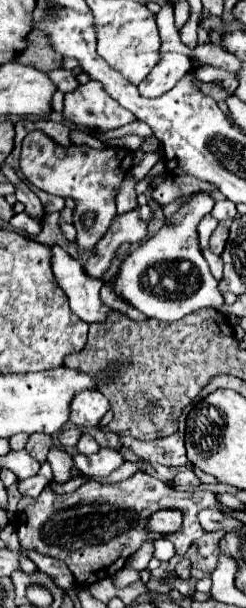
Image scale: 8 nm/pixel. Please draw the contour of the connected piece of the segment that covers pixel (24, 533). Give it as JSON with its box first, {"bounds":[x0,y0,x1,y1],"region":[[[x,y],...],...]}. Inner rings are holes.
{"bounds":[18,471,218,587],"region":[[[138,471],[126,481],[110,485],[86,481],[78,491],[68,495],[56,495],[46,487],[38,497],[22,497],[18,503],[18,521],[24,523],[18,523],[18,537],[22,547],[64,561],[74,573],[76,583],[86,587],[114,577],[126,565],[128,557],[150,537],[146,523],[160,509],[178,509],[184,513],[184,529],[166,535],[176,545],[176,553],[184,555],[202,535],[198,513],[206,507],[218,507],[212,491],[176,491],[160,479]]]}

